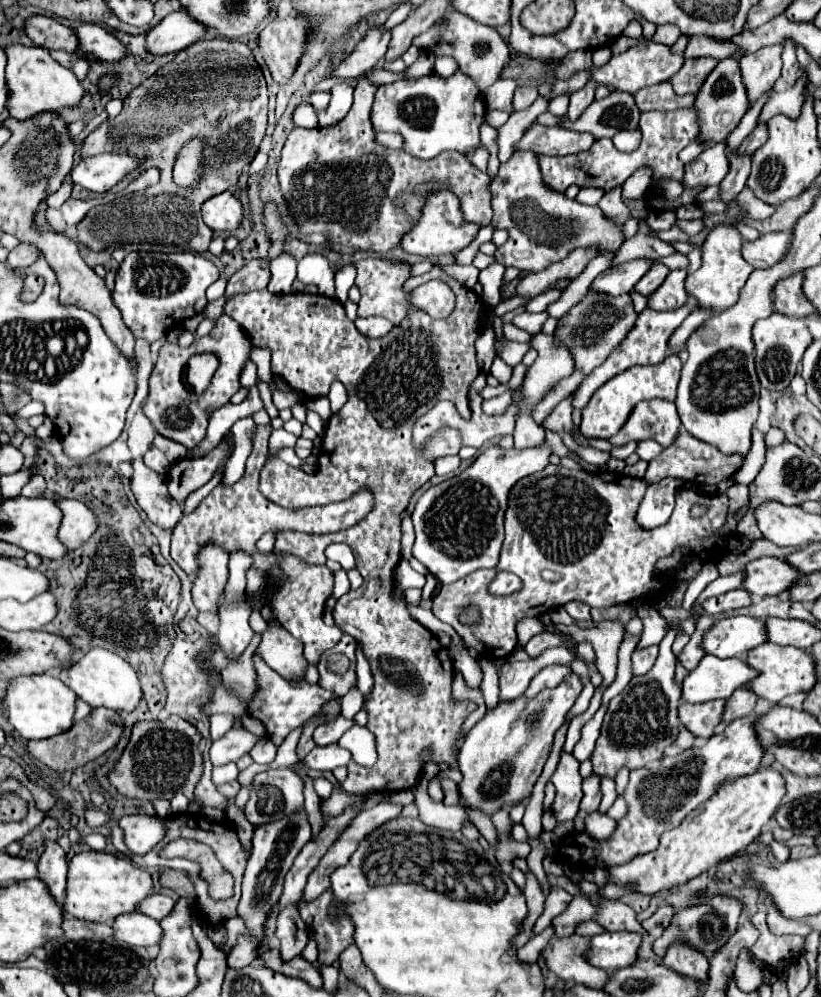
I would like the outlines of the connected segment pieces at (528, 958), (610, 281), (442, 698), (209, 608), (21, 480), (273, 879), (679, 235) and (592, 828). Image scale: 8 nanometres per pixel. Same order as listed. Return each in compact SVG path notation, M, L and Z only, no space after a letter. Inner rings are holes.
M547 926L547 928L545 928L543 932L539 932L537 936L531 936L531 940L529 940L525 946L521 946L519 952L517 952L519 960L523 960L523 962L537 962L541 950L547 946L547 942L551 940L553 934L555 934L555 928L553 928L553 926Z
M631 260L625 262L617 268L609 268L603 274L599 274L593 282L591 282L591 290L599 292L599 294L611 294L611 296L621 296L621 294L629 294L635 284L639 282L639 278L645 274L645 270L649 270L651 260Z
M457 282L457 308L445 320L433 320L419 308L409 308L405 320L395 326L383 338L367 338L363 336L355 324L345 316L345 308L339 300L327 298L321 294L271 294L267 288L243 292L225 300L225 314L237 320L255 346L269 346L273 352L271 370L279 374L289 388L299 390L306 398L327 396L333 380L341 380L347 388L349 400L347 404L331 416L331 424L325 428L325 440L319 450L317 470L307 474L293 468L281 460L271 460L261 470L261 494L283 508L307 508L307 506L325 506L329 502L341 502L343 498L351 498L363 484L369 484L375 492L375 510L361 520L357 526L349 530L341 530L335 534L299 534L299 532L281 532L275 538L275 552L293 554L299 560L310 565L324 565L327 558L325 548L331 542L347 544L357 560L357 568L361 570L363 584L357 590L351 590L341 596L333 610L335 626L341 632L353 636L361 648L365 658L371 664L371 672L375 678L373 694L367 700L369 712L369 730L377 736L379 760L371 768L355 766L349 762L349 776L343 782L347 792L395 792L413 788L423 770L423 752L429 750L429 758L433 762L451 762L455 764L457 738L461 734L461 726L465 718L477 708L473 702L455 702L451 698L451 682L453 682L453 660L449 650L441 648L435 634L423 628L415 618L411 618L405 600L395 598L395 578L393 568L401 560L401 514L407 508L415 490L419 490L431 478L431 462L426 458L438 458L458 454L461 449L459 432L446 428L433 435L422 451L415 450L411 444L411 428L415 420L429 412L431 406L439 400L451 400L457 404L457 410L463 418L471 418L471 408L467 404L469 384L479 374L475 340L485 328L485 302L473 290L461 286ZM395 420L405 420L395 428Z
M205 544L197 554L197 576L193 580L193 604L201 612L217 612L219 596L227 584L229 554L219 544Z
M35 464L29 470L19 470L9 476L1 476L1 500L17 498L21 494L21 488L25 486L25 480L29 480L29 474L35 474Z
M303 808L297 814L291 814L289 818L281 818L277 822L259 826L255 830L253 854L251 854L247 868L245 868L245 874L243 874L243 892L241 892L241 900L237 904L237 916L245 922L249 936L237 938L235 948L227 956L229 966L241 968L241 966L251 964L257 958L263 930L265 930L265 922L271 914L271 908L277 906L281 892L283 892L283 878L285 878L287 870L291 868L299 850L309 842L309 838L311 838L311 830L309 830L309 822L307 822L307 812Z
M673 226L673 228L665 230L665 232L653 232L653 236L663 240L663 242L677 242L677 240L679 242L687 242L687 240L695 240L695 238L689 238L687 234L683 234L677 226Z
M590 814L585 819L585 830L593 838L597 840L607 840L612 834L613 830L617 828L617 820L605 816L605 814Z

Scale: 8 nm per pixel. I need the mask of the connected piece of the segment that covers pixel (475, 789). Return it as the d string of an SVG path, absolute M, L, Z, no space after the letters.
M571 674L571 678L565 678L557 688L545 690L541 698L517 698L517 702L507 702L505 706L497 704L495 710L487 712L481 722L473 726L473 730L467 734L461 750L459 750L459 770L463 774L463 780L457 784L459 786L459 796L461 804L471 810L481 810L487 816L493 816L501 808L511 808L531 796L531 790L551 754L553 738L557 728L563 724L565 714L571 710L573 702L583 690L583 682L577 674Z

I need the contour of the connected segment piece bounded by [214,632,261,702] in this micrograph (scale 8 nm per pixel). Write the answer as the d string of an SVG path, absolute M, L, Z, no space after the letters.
M255 632L253 640L251 640L251 646L247 646L245 654L234 663L230 663L225 657L221 657L220 650L214 654L215 663L221 670L224 684L227 688L233 688L247 702L249 702L249 698L253 696L253 690L257 687L257 675L254 664L251 662L251 654L257 650L259 642L261 642L261 634Z

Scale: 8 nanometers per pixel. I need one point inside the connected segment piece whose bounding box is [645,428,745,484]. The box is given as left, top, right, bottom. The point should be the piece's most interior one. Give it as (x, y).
(689, 458)

